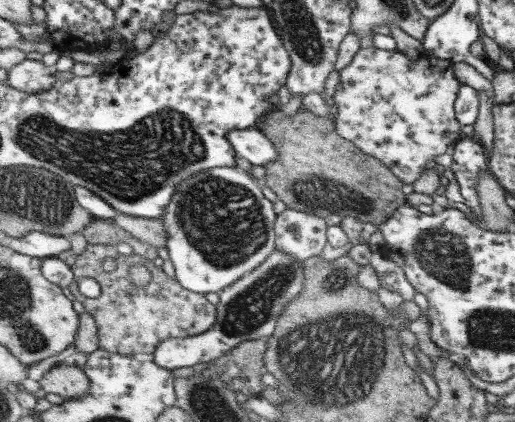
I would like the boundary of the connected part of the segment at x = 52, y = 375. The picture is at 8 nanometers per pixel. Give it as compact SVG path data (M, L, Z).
M60 362L48 369L39 380L40 387L62 398L79 398L89 393L89 375L81 367Z

